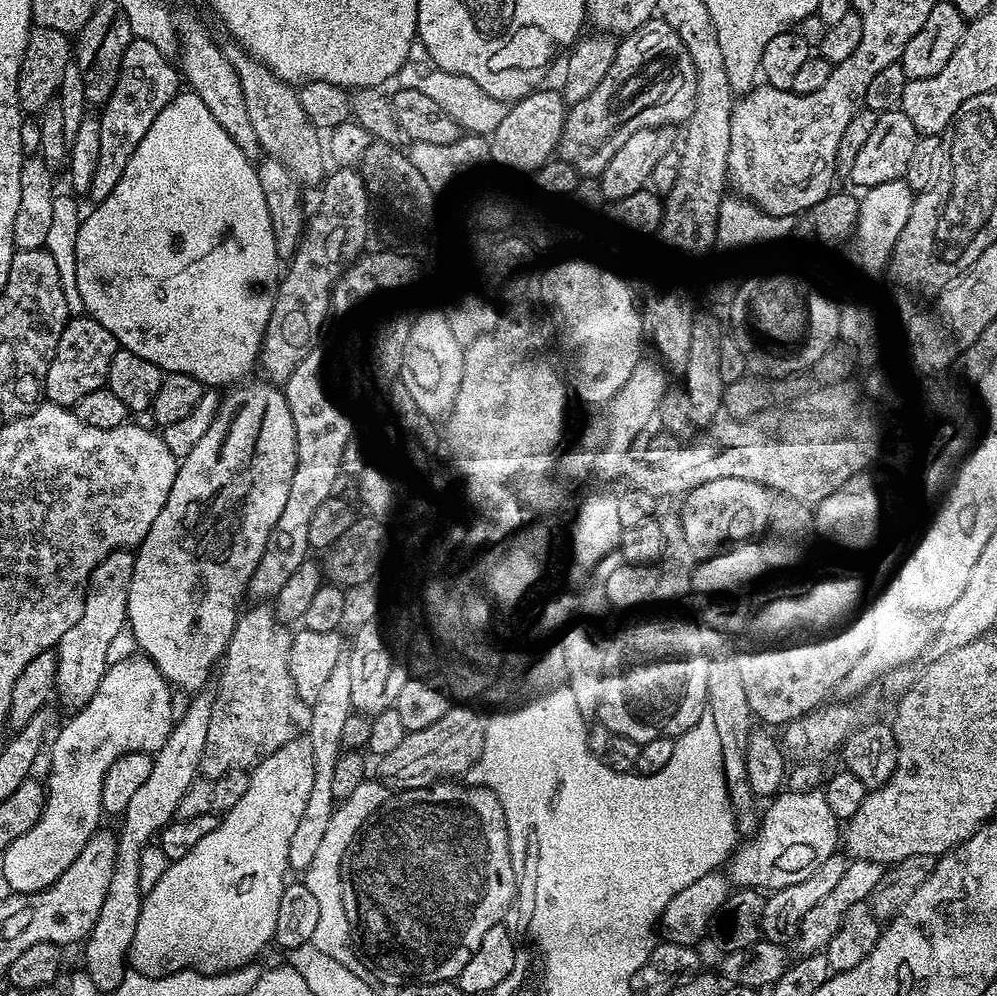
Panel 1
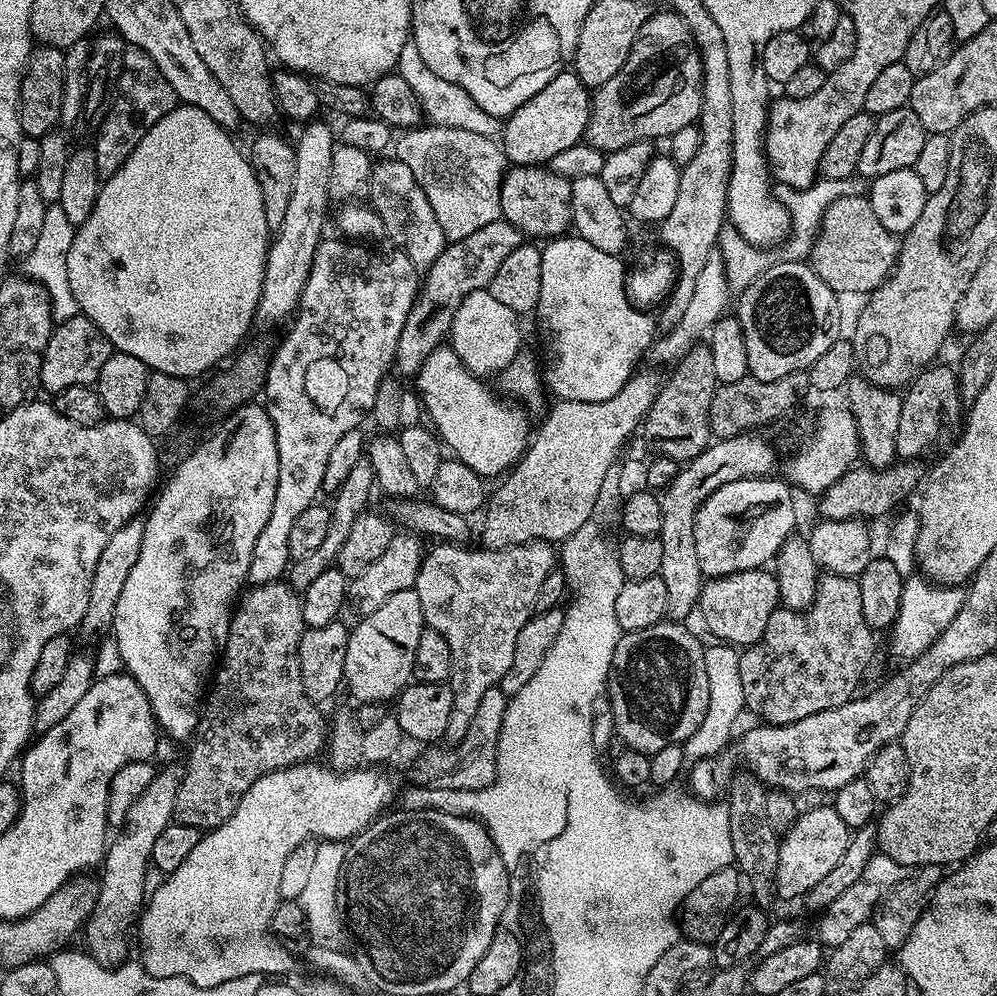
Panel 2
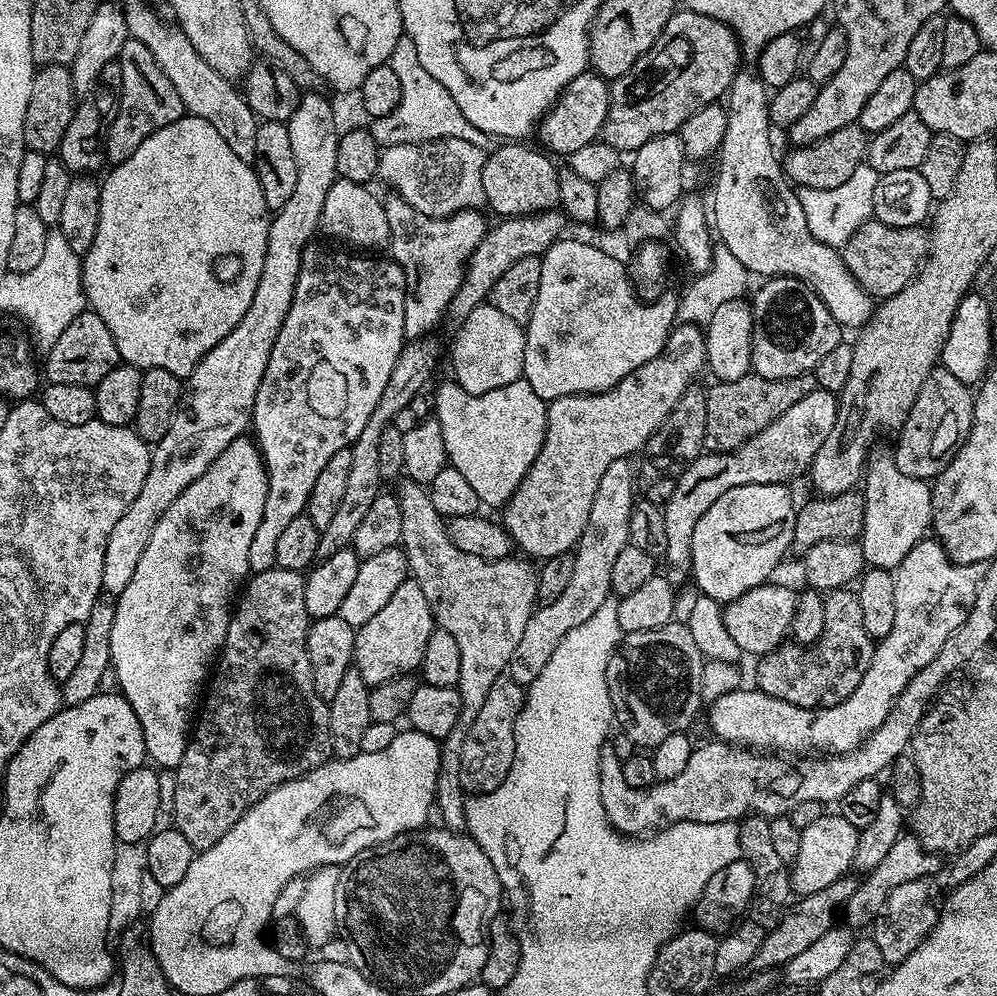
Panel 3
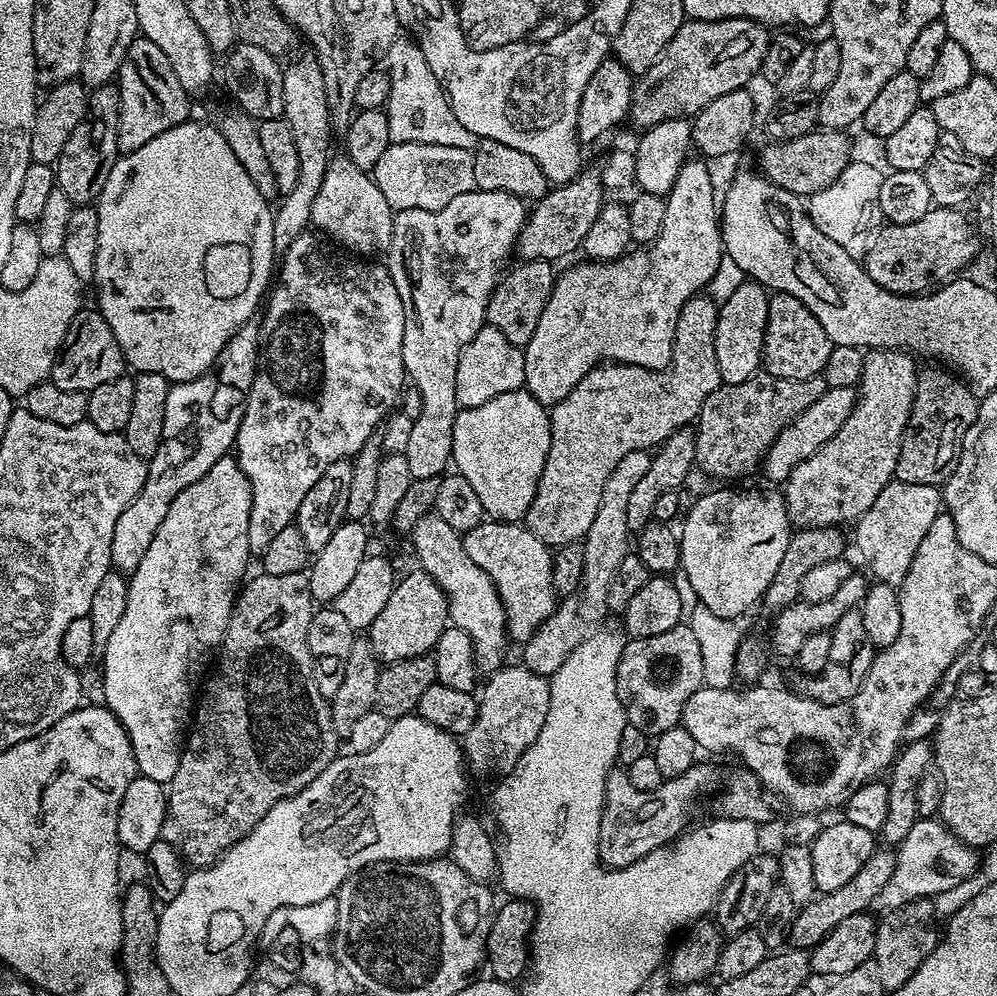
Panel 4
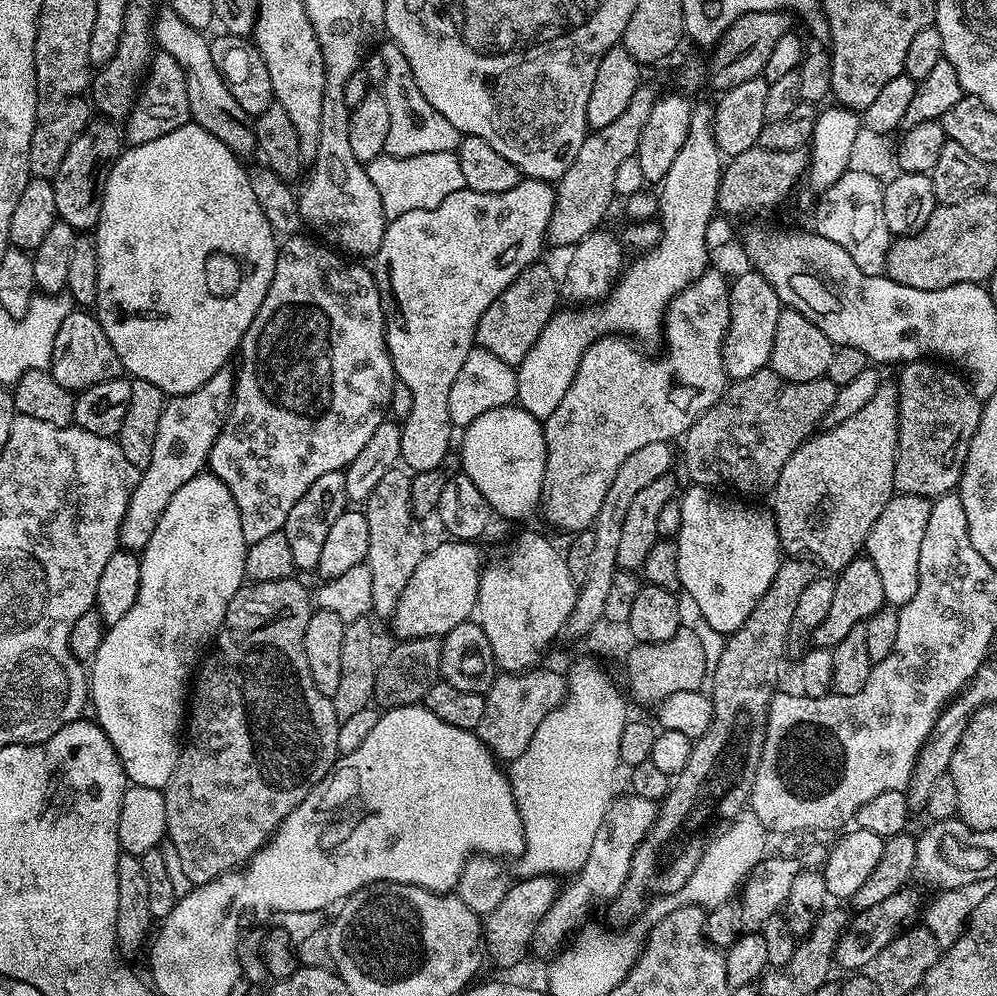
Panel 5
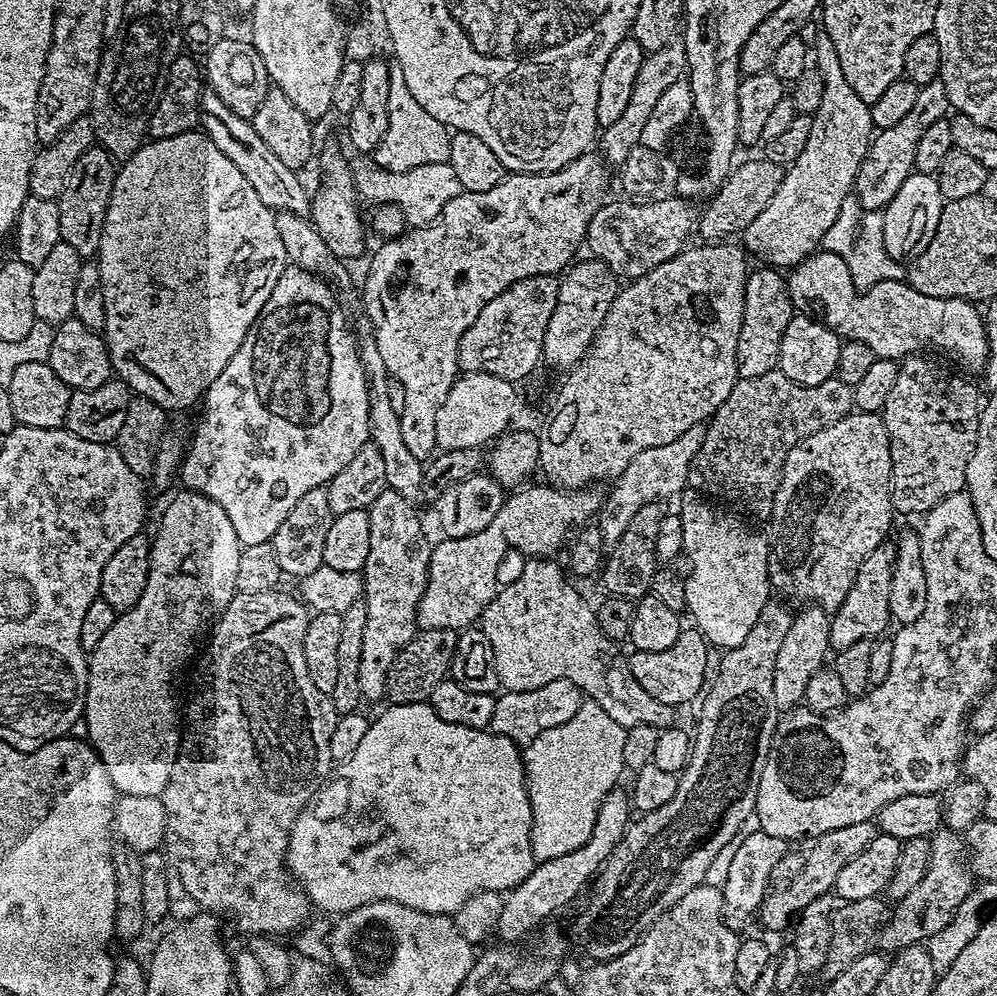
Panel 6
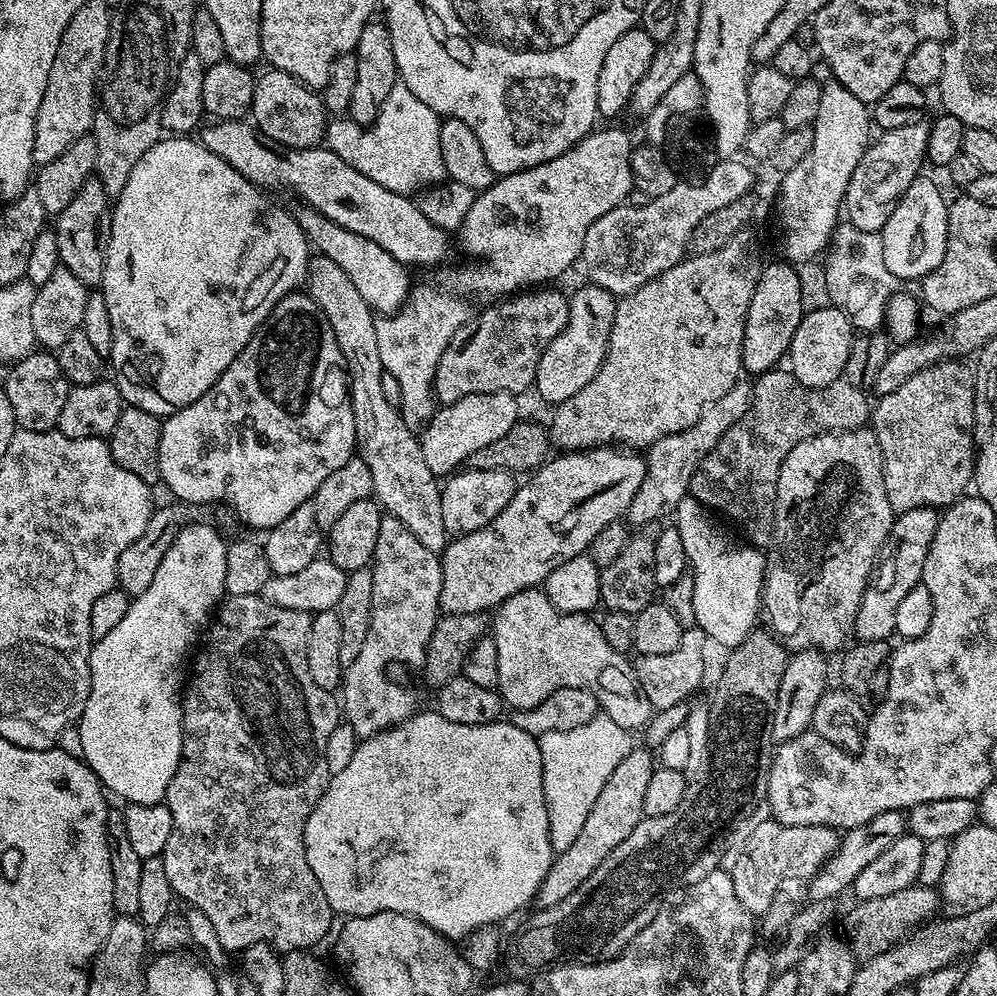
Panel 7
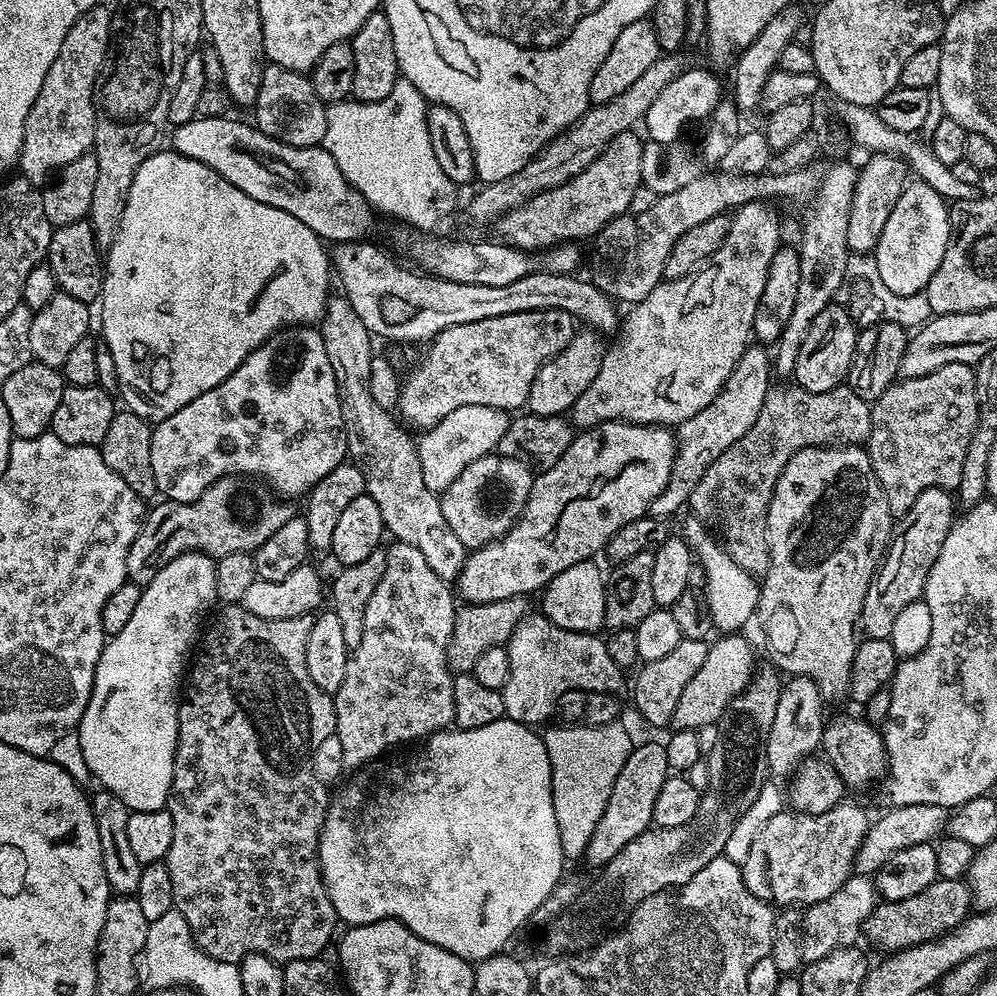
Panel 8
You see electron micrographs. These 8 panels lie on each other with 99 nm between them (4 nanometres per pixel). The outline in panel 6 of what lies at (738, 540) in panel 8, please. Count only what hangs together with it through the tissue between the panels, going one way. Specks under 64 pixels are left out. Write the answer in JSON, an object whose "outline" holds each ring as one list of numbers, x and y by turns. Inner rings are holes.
{"outline":[[777,370,758,374,758,378,737,379,734,390,730,390,730,398,726,398,726,402,722,402,722,406,718,406,716,413,710,417,702,447,690,466,688,484,713,501,725,500,741,508,736,509,741,513,749,512,764,522,771,521,774,494,778,494,782,470,786,466,786,454,790,454,798,442,810,438,810,434,818,434,818,430,834,426,834,422,846,418,853,410,853,385,835,378,818,382,818,386,802,386,798,382,790,382,786,374]]}

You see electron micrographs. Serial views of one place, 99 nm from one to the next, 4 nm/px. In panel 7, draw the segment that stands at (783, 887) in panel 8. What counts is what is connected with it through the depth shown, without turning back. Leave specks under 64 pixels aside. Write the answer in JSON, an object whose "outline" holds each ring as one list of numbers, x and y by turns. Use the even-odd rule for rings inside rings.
{"outline":[[765,818,761,824,755,824,751,825,751,827,753,826,752,833,744,840,744,849,741,847,737,851,736,861,730,871,734,882,734,894,738,894,738,902,742,902,742,906,746,906,748,912,762,914,766,910,770,910,772,904,777,903,776,895,779,894,780,887,787,880,807,882,818,874,820,867,839,848,841,833,830,826,786,826,771,818]]}

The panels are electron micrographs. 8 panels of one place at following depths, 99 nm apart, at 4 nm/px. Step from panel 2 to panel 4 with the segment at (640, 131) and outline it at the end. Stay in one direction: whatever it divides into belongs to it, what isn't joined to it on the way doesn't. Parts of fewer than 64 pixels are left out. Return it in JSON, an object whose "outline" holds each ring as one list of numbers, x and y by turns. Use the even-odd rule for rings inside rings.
{"outline":[[731,16,729,20,685,19,654,66,635,77,627,119,633,120,637,129,653,128,658,122,691,118,710,106,714,98,722,98,730,90,748,88,751,80,757,79,769,39,769,29,759,19,748,20,745,16]]}

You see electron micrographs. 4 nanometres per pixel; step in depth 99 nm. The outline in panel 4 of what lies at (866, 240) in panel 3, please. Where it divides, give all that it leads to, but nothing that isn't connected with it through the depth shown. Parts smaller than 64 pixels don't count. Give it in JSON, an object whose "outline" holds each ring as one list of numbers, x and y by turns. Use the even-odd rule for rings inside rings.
{"outline":[[933,206,918,222,885,223,874,238,874,246,862,258,870,278,894,294,911,296,927,293,933,286,959,277,980,248,975,226,962,213,960,208]]}

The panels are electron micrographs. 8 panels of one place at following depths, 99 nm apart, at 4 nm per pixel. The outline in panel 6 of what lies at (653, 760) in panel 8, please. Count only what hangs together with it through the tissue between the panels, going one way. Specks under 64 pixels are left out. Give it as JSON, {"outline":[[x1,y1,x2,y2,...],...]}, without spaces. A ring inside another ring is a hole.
{"outline":[[620,790,609,792,598,810,598,818,594,820,594,830,581,848,570,850,570,854,562,854,558,858,539,861,521,884,510,889,504,896,502,915,498,917,496,927,498,936,504,939,501,941,516,942,512,940,522,939,527,932,534,931,555,908,566,907,576,895,579,897,591,885,596,873,603,868,624,836,630,823,628,812,630,804,625,793,623,796]]}

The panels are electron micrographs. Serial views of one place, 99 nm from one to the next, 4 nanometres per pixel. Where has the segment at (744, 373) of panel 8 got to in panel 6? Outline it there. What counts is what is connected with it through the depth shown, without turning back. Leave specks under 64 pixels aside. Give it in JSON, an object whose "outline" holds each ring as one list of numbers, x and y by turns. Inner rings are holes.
{"outline":[[695,424,686,430,686,434,682,434,682,438,666,442,666,446,650,446,650,450,642,450,642,454,630,458,630,466,626,466,626,470,622,470,620,477,609,487,612,489,606,492,600,506,598,527,605,545,614,545,618,538,622,538,626,526,630,526,634,514,638,514,642,506,655,500,667,501,671,492,679,494,685,491,690,466,702,447,705,431,704,424]]}

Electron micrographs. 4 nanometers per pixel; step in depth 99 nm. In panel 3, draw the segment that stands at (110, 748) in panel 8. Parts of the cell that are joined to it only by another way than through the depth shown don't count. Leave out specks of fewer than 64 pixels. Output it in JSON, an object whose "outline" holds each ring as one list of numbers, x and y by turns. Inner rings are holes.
{"outline":[[255,446,249,448,249,452,232,450,214,458,214,462,210,462,208,469,194,482,190,482,190,486,186,486,186,490,182,490,182,494,178,494,178,498,174,498,174,502,170,502,170,510,166,510,162,514,162,518,158,518,158,522,154,526,154,534,150,534,150,542,146,546,146,550,142,550,142,558,138,558,134,578,130,578,126,590,122,590,114,600,116,613,114,614,114,626,110,630,111,667,116,672,116,683,120,695,127,698,130,706,134,706,134,714,138,714,138,722,142,722,142,738,146,742,147,759,160,770,165,770,164,768,174,770,180,765,180,759,186,750,190,733,194,727,192,703,195,702,196,695,198,695,197,700,201,695,202,689,213,671,214,661,224,647,228,623,232,617,234,597,249,575,250,542,254,538,254,530,258,530,258,522,262,522,262,510,266,510,266,490,268,489,268,475,264,469,264,460,260,457,260,449]]}

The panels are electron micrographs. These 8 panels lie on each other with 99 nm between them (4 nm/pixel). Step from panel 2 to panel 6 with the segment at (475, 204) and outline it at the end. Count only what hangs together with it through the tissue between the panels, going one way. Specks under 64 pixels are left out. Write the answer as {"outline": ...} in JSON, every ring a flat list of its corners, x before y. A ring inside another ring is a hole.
{"outline":[[368,154,353,155,350,163,357,193,365,201,373,200,373,205,376,206,393,204,402,210,405,221,412,226,423,226,438,219,442,210,446,210,446,202,454,202,454,198,458,198,462,191,458,178,448,163,430,162,401,172,392,172,378,166,376,159]]}

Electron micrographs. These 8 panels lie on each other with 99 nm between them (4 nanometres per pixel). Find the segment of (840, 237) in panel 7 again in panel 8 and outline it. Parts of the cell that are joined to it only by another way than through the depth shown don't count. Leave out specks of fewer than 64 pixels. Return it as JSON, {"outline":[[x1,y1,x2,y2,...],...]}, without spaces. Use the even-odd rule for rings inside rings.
{"outline":[[852,254,848,257,846,274,842,278,842,286,838,290,836,300,850,314,857,326,875,326,882,322,894,322,904,328,915,330,930,318,928,300,924,295,903,296,894,294,882,282,882,274,878,274,878,262,872,254]]}

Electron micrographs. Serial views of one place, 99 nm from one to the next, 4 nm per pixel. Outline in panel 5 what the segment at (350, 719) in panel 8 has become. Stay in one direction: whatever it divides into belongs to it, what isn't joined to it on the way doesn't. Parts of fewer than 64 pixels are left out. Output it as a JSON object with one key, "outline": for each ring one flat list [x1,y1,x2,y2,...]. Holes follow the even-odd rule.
{"outline":[[397,466,386,470,386,475,382,477,382,482,370,490,370,498,363,505,362,511,366,518,366,526,370,526,370,546,368,547,368,559,366,561,372,582,372,612,375,615,390,618,398,606,398,598,402,598,402,590,406,590,406,582,414,575,414,570,418,562,422,562,426,551,424,544,424,532,420,529,421,521,412,512,410,502,410,482,412,476,403,467]]}

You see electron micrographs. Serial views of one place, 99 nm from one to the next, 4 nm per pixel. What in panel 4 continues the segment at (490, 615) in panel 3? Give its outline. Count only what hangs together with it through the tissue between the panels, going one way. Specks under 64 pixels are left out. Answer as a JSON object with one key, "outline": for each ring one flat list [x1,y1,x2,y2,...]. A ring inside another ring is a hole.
{"outline":[[431,512,414,524,408,539,412,542,421,571,430,574,446,594,451,625,470,634,477,669,493,672,501,667,505,661,503,652,508,646,504,604,489,575,466,554,463,537,439,515]]}

